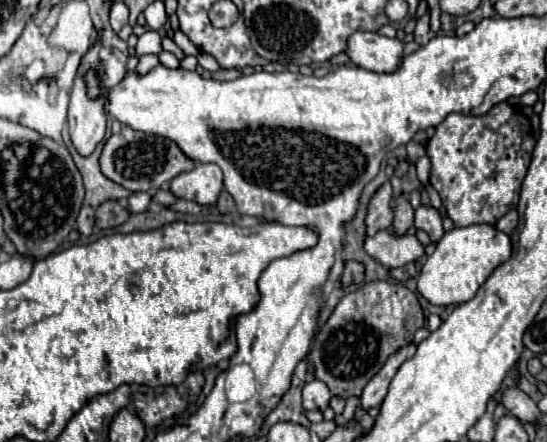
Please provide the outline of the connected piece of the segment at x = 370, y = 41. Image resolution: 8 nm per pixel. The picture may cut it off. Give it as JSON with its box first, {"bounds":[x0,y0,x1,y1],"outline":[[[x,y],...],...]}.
{"bounds":[347,32,403,72],"outline":[[[355,32],[349,38],[347,54],[359,68],[373,72],[395,72],[403,58],[403,42],[377,32]]]}

